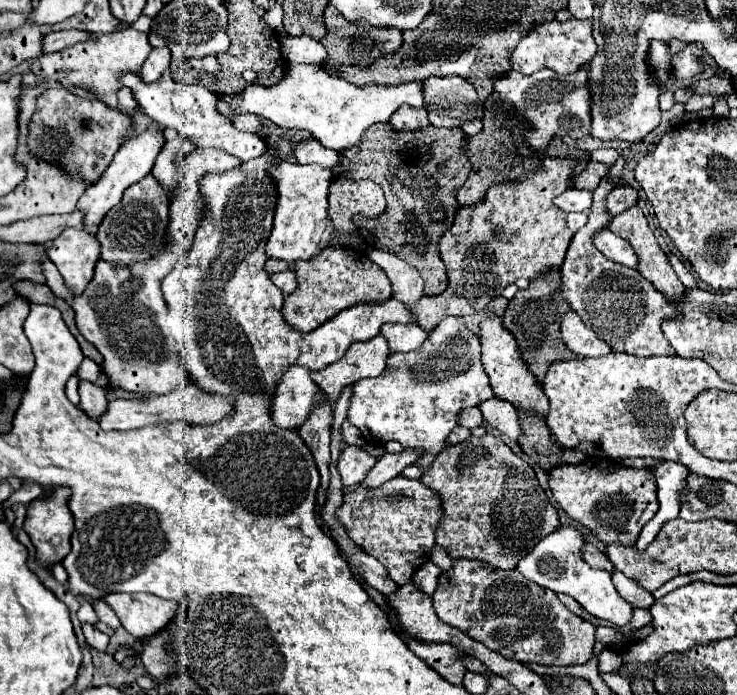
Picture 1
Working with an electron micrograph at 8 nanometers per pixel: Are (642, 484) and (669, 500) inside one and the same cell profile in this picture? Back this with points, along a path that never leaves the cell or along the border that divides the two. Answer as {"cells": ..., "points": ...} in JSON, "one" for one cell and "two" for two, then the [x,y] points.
{"cells":"two","points":[[635,546],[644,525],[648,524],[648,521],[651,521],[656,516],[659,509],[656,484],[653,482],[653,475],[647,468]]}

